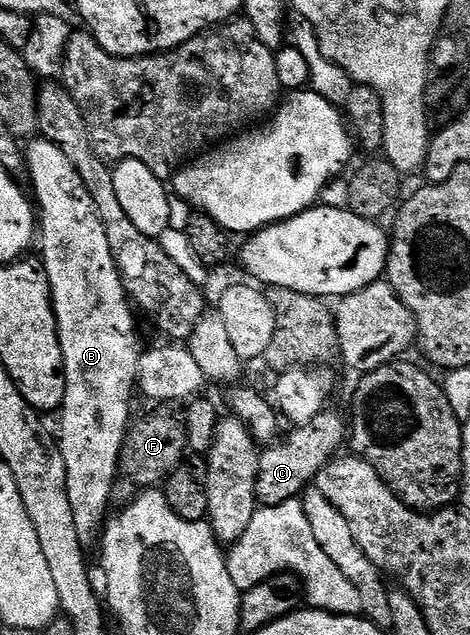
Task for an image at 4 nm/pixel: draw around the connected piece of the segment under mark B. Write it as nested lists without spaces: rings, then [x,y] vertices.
[[[36,136],[26,146],[27,174],[32,181],[31,193],[38,207],[38,250],[40,246],[62,344],[66,396],[58,414],[58,441],[62,460],[66,460],[66,492],[70,496],[70,509],[74,512],[74,529],[78,531],[78,540],[86,548],[92,548],[101,537],[102,527],[109,517],[108,505],[112,502],[112,489],[118,483],[120,453],[134,418],[132,393],[135,395],[138,390],[142,345],[136,335],[136,322],[132,319],[134,306],[110,252],[110,240],[106,240],[104,221],[98,216],[94,200],[86,184],[82,184],[82,176],[78,176],[74,164],[70,164],[70,159],[63,154],[62,148],[58,148],[58,144],[49,138]]]

